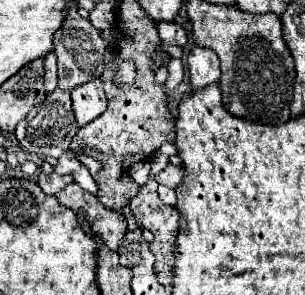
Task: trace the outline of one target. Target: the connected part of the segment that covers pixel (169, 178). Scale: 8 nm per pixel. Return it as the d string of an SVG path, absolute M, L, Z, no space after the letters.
M169 164L161 174L157 174L157 184L163 184L163 186L169 186L169 188L177 188L183 180L183 168L181 166L173 166Z

